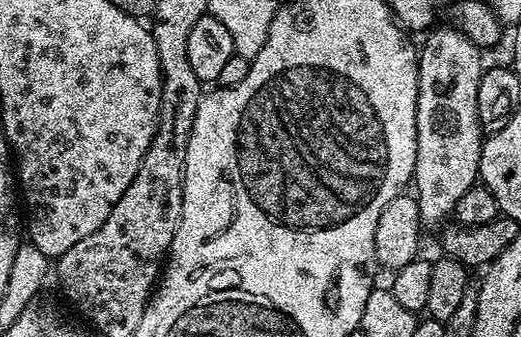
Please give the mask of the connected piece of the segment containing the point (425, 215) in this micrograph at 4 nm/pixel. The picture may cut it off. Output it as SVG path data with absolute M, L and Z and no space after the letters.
M449 25L441 26L435 26L425 36L427 39L422 47L420 43L418 51L418 144L412 191L418 201L420 221L426 229L445 224L453 216L456 201L479 182L480 153L484 142L476 109L476 93L480 93L480 77L484 70L483 52L462 31Z

